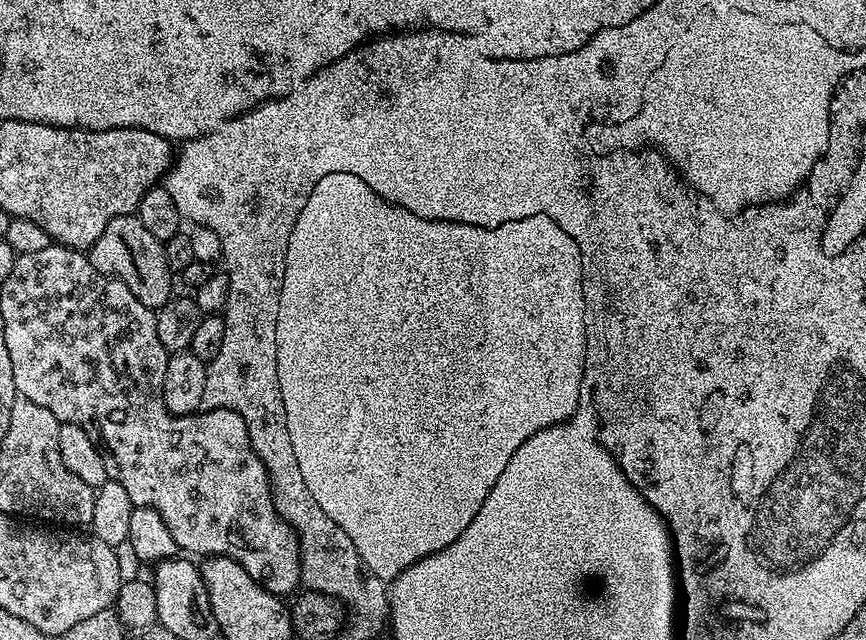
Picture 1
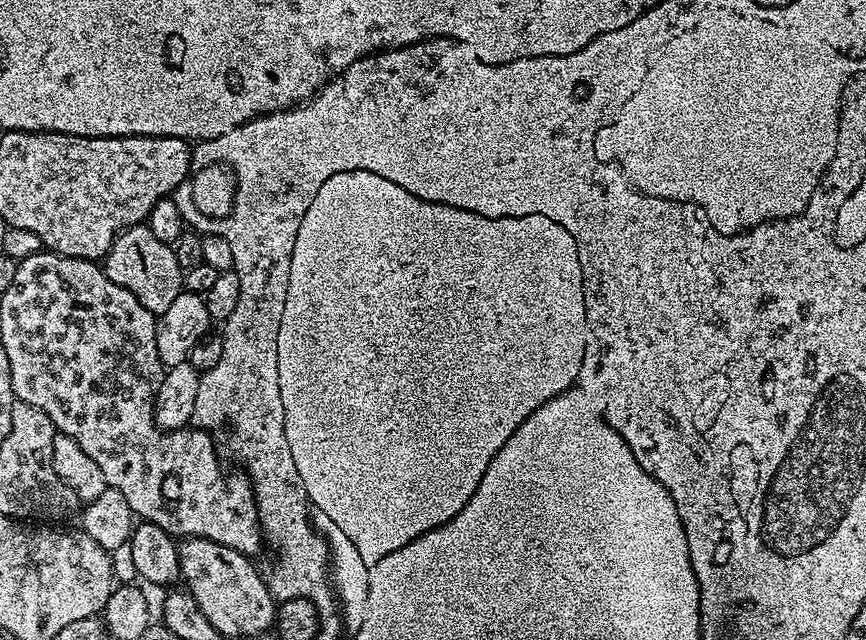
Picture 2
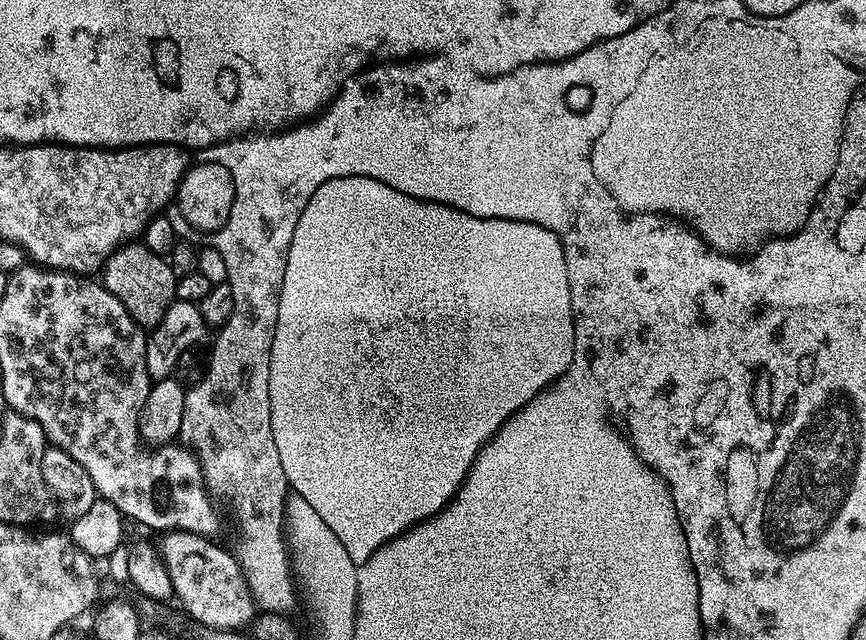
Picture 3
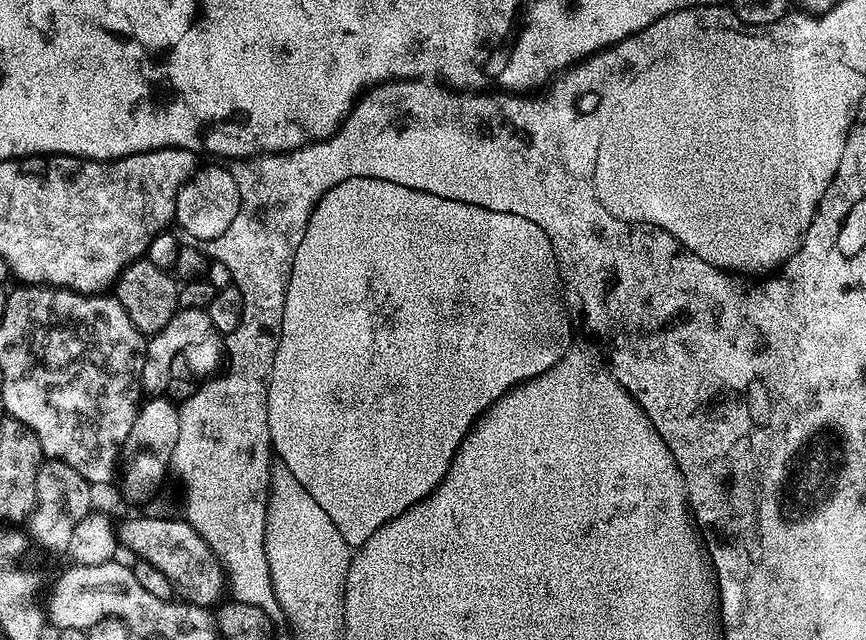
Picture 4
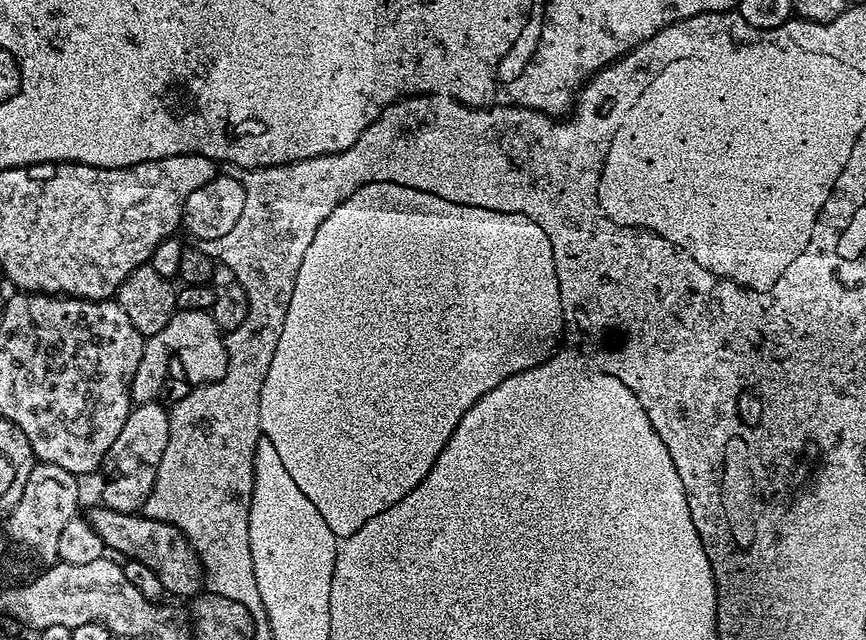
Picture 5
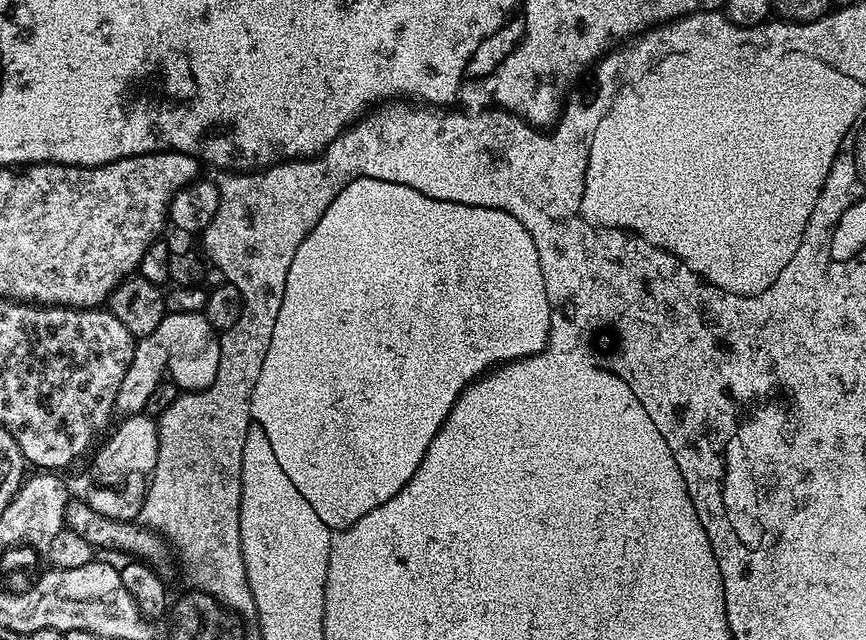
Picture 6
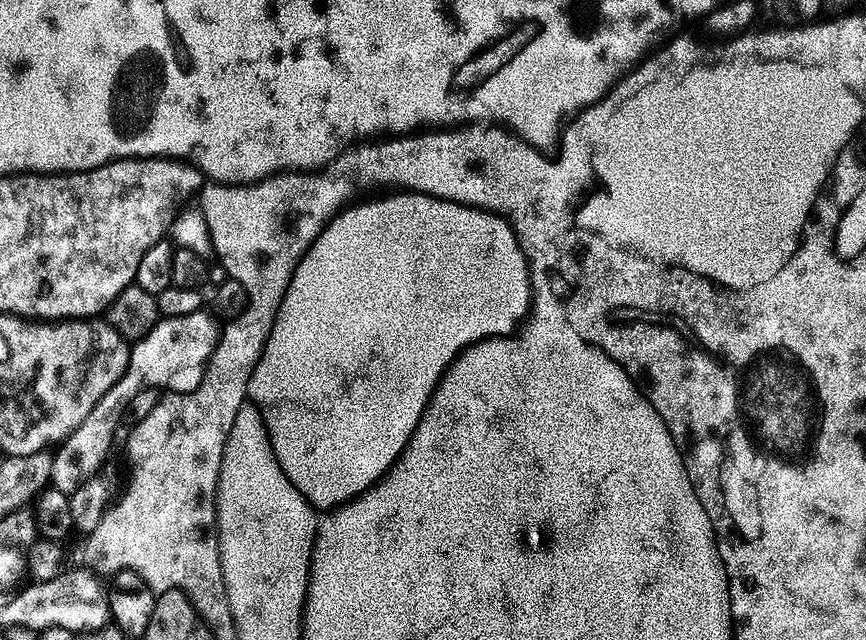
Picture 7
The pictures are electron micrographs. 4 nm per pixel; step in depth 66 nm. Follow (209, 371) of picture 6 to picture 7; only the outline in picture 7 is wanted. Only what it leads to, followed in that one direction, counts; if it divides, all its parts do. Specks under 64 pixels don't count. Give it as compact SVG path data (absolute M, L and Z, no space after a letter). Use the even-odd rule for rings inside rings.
M201 310L194 314L182 314L182 318L163 317L154 326L154 330L150 330L150 334L131 345L128 365L122 378L118 378L118 382L114 382L114 386L110 386L106 394L102 394L98 406L94 406L94 410L86 416L86 422L82 422L82 426L55 449L50 481L55 491L71 494L80 484L105 467L104 463L112 452L112 443L116 440L116 431L119 430L128 407L139 398L140 392L170 383L179 372L180 380L184 383L181 385L184 386L195 385L201 379L218 339L217 321L206 313L207 311Z

